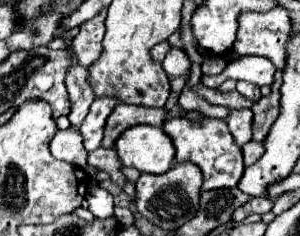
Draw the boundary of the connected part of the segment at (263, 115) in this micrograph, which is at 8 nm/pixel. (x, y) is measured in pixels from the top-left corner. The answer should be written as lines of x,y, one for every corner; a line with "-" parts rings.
282,70
276,72
272,92
258,100
258,104
252,106
254,112
254,140
264,140
270,126
276,122
280,114
280,86
282,86

